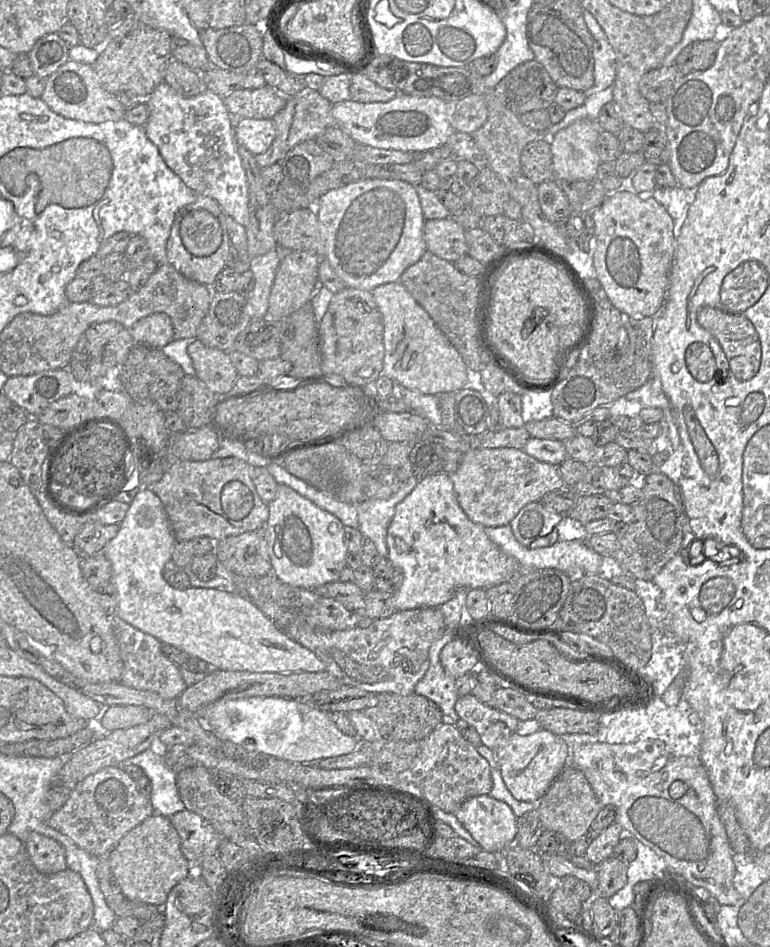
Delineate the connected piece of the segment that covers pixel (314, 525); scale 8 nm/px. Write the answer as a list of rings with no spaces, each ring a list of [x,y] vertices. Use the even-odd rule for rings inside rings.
[[[282,484],[278,485],[276,497],[267,505],[269,518],[265,528],[272,573],[283,583],[307,590],[339,581],[342,569],[347,566],[348,553],[342,522]]]

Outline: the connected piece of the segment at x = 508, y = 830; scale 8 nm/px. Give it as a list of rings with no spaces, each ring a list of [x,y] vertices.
[[[490,795],[467,799],[454,814],[482,850],[504,852],[516,841],[516,816],[506,803]]]

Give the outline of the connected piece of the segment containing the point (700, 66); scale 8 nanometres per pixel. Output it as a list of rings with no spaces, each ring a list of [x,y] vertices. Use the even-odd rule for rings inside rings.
[[[715,40],[695,41],[686,46],[675,60],[679,76],[710,68],[717,55],[719,43]]]

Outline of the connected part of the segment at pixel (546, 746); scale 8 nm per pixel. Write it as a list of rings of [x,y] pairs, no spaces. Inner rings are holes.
[[[542,728],[531,734],[514,733],[491,750],[507,789],[519,801],[539,802],[569,765],[569,746],[561,737]]]

